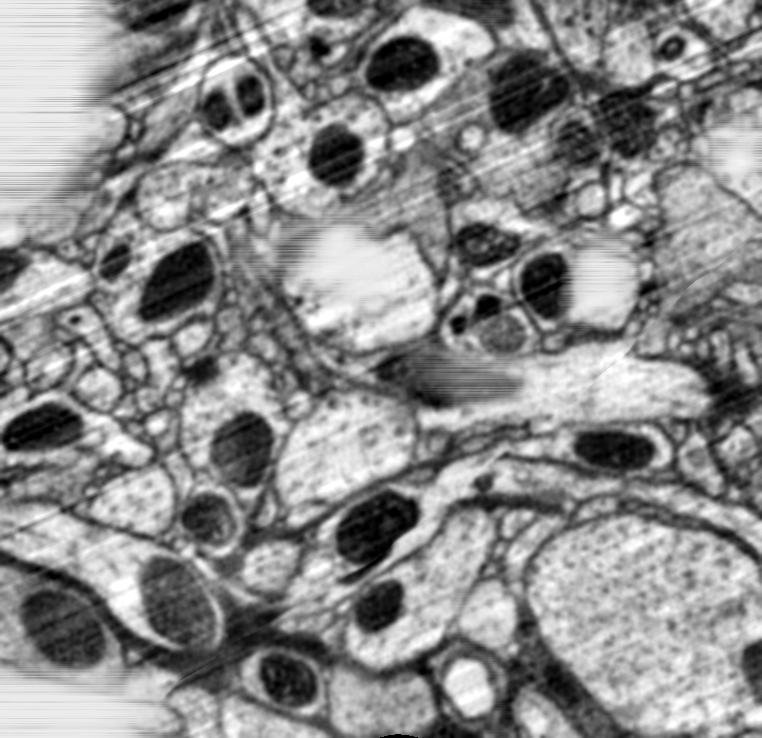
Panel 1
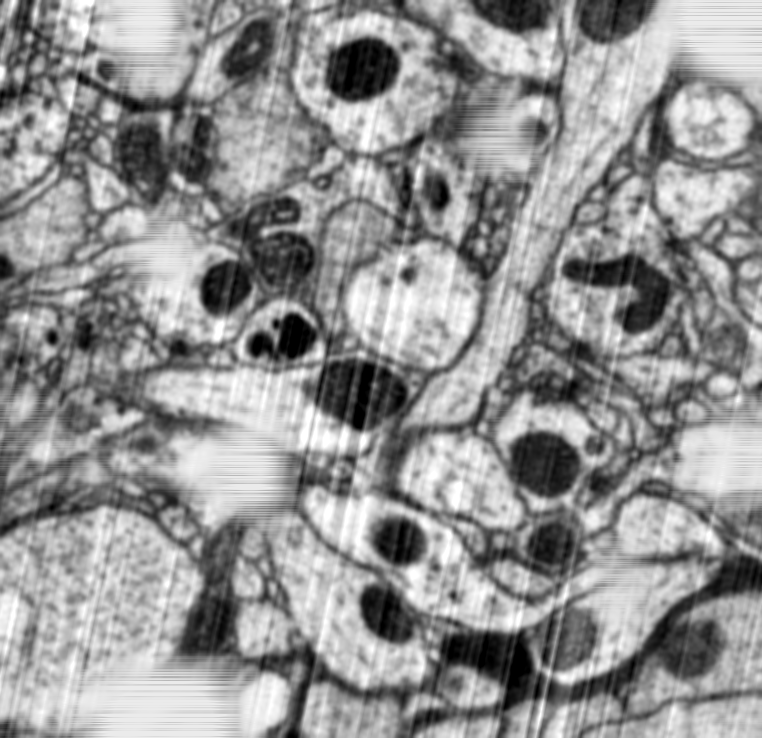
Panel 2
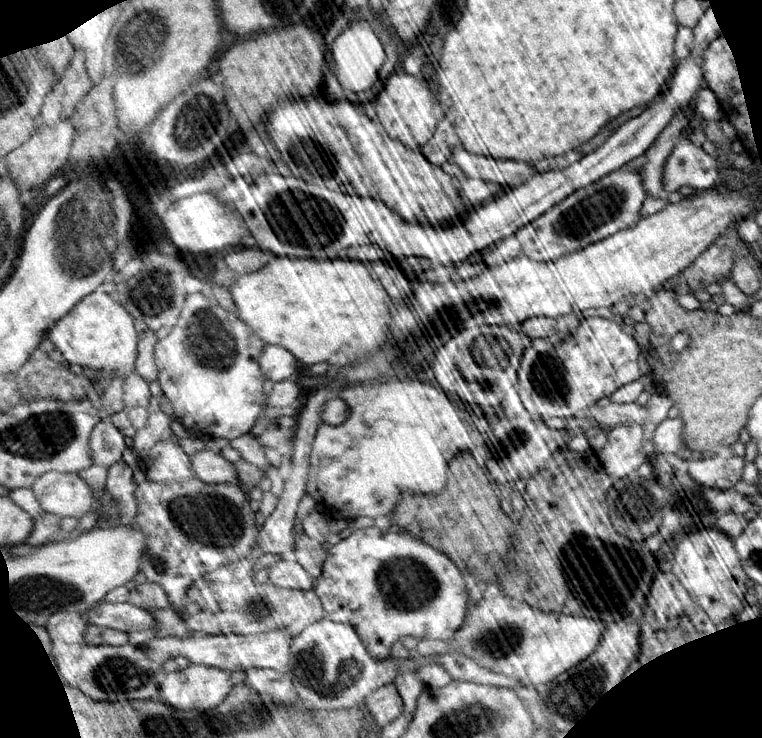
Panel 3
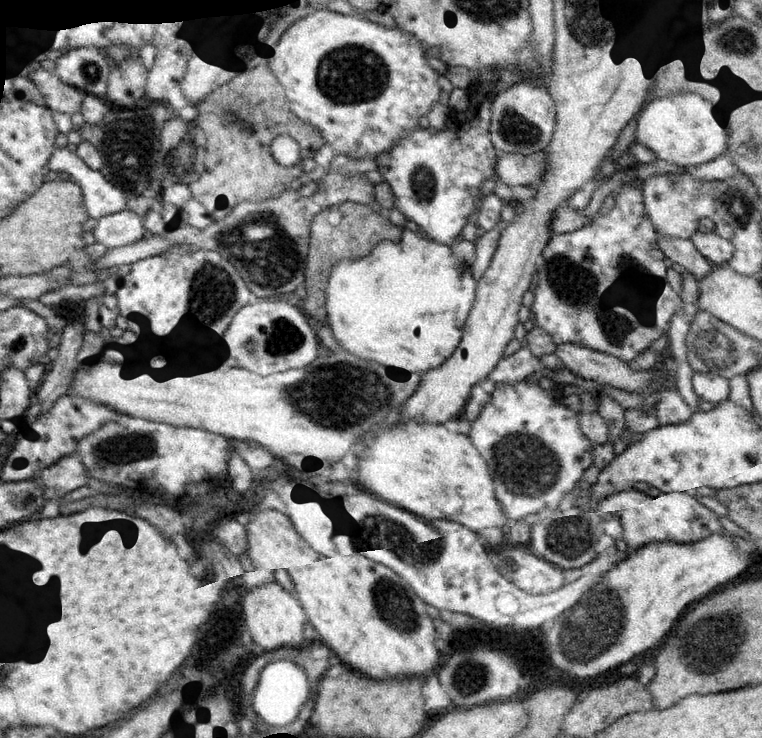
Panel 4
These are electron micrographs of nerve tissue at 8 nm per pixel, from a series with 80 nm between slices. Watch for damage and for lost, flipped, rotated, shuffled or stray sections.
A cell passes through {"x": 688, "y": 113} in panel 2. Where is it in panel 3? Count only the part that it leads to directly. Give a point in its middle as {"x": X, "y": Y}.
{"x": 198, "y": 687}

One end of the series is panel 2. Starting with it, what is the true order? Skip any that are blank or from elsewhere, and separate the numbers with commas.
2, 4, 1, 3

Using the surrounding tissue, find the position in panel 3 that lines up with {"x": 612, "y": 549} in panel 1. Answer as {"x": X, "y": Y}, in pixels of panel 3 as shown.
{"x": 545, "y": 121}

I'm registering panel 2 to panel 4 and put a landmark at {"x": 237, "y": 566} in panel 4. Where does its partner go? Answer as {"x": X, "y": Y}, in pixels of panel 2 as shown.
{"x": 251, "y": 562}

